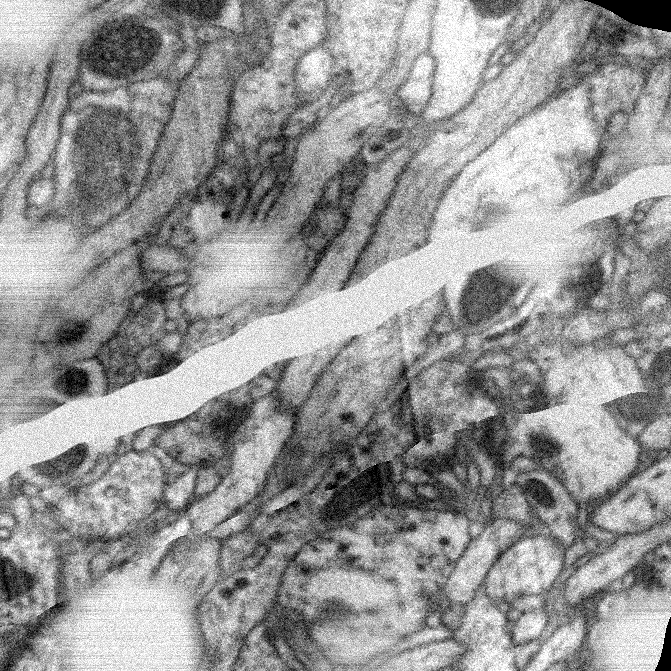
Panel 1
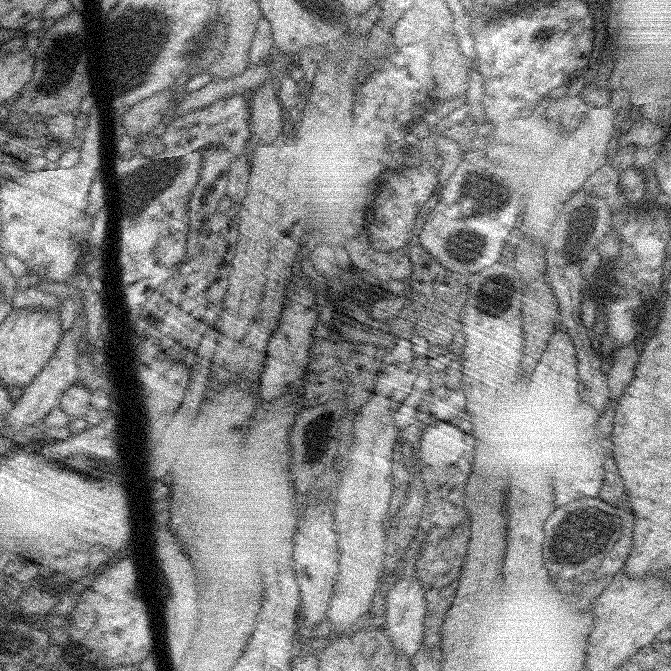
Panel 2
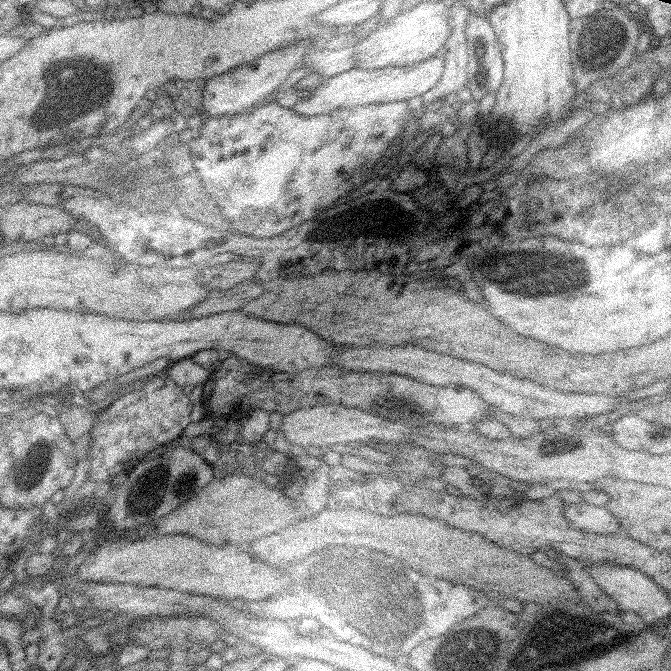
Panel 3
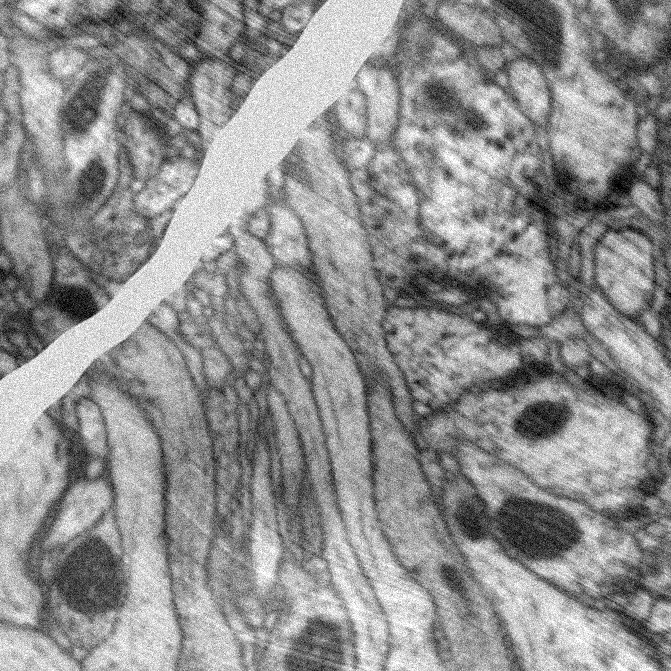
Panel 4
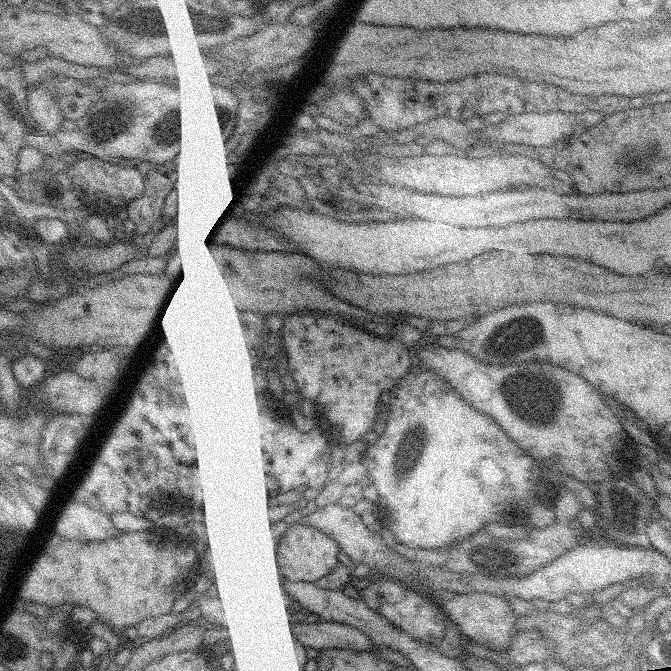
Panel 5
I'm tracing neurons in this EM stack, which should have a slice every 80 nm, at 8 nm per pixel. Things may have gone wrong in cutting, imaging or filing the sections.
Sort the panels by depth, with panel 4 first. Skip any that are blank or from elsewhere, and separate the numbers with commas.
4, 5, 2, 1, 3

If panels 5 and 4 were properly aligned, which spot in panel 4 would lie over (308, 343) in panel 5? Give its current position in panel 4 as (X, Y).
(412, 328)

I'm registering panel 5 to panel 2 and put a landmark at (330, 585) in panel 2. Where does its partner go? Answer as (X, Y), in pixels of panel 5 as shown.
(527, 194)

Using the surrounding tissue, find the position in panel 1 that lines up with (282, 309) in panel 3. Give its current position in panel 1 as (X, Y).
(294, 462)

